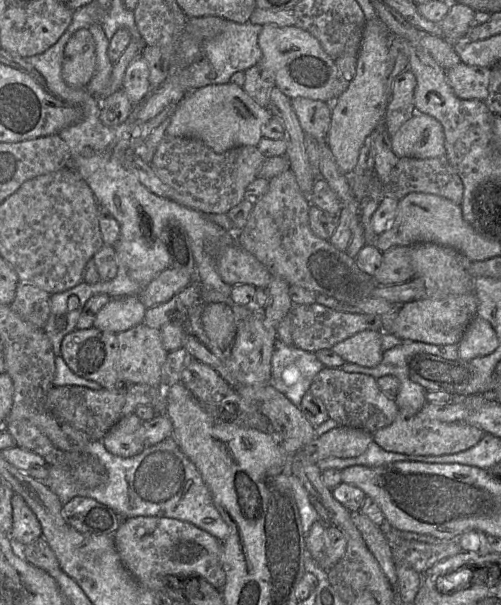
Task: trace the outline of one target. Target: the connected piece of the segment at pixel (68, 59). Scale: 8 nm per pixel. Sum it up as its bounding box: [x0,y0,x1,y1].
[62,29,95,88]

